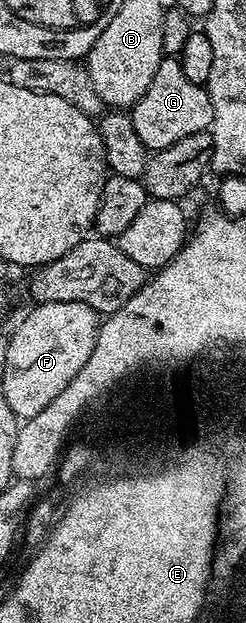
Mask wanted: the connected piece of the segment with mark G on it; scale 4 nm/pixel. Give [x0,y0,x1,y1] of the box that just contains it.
[131,58,213,153]

